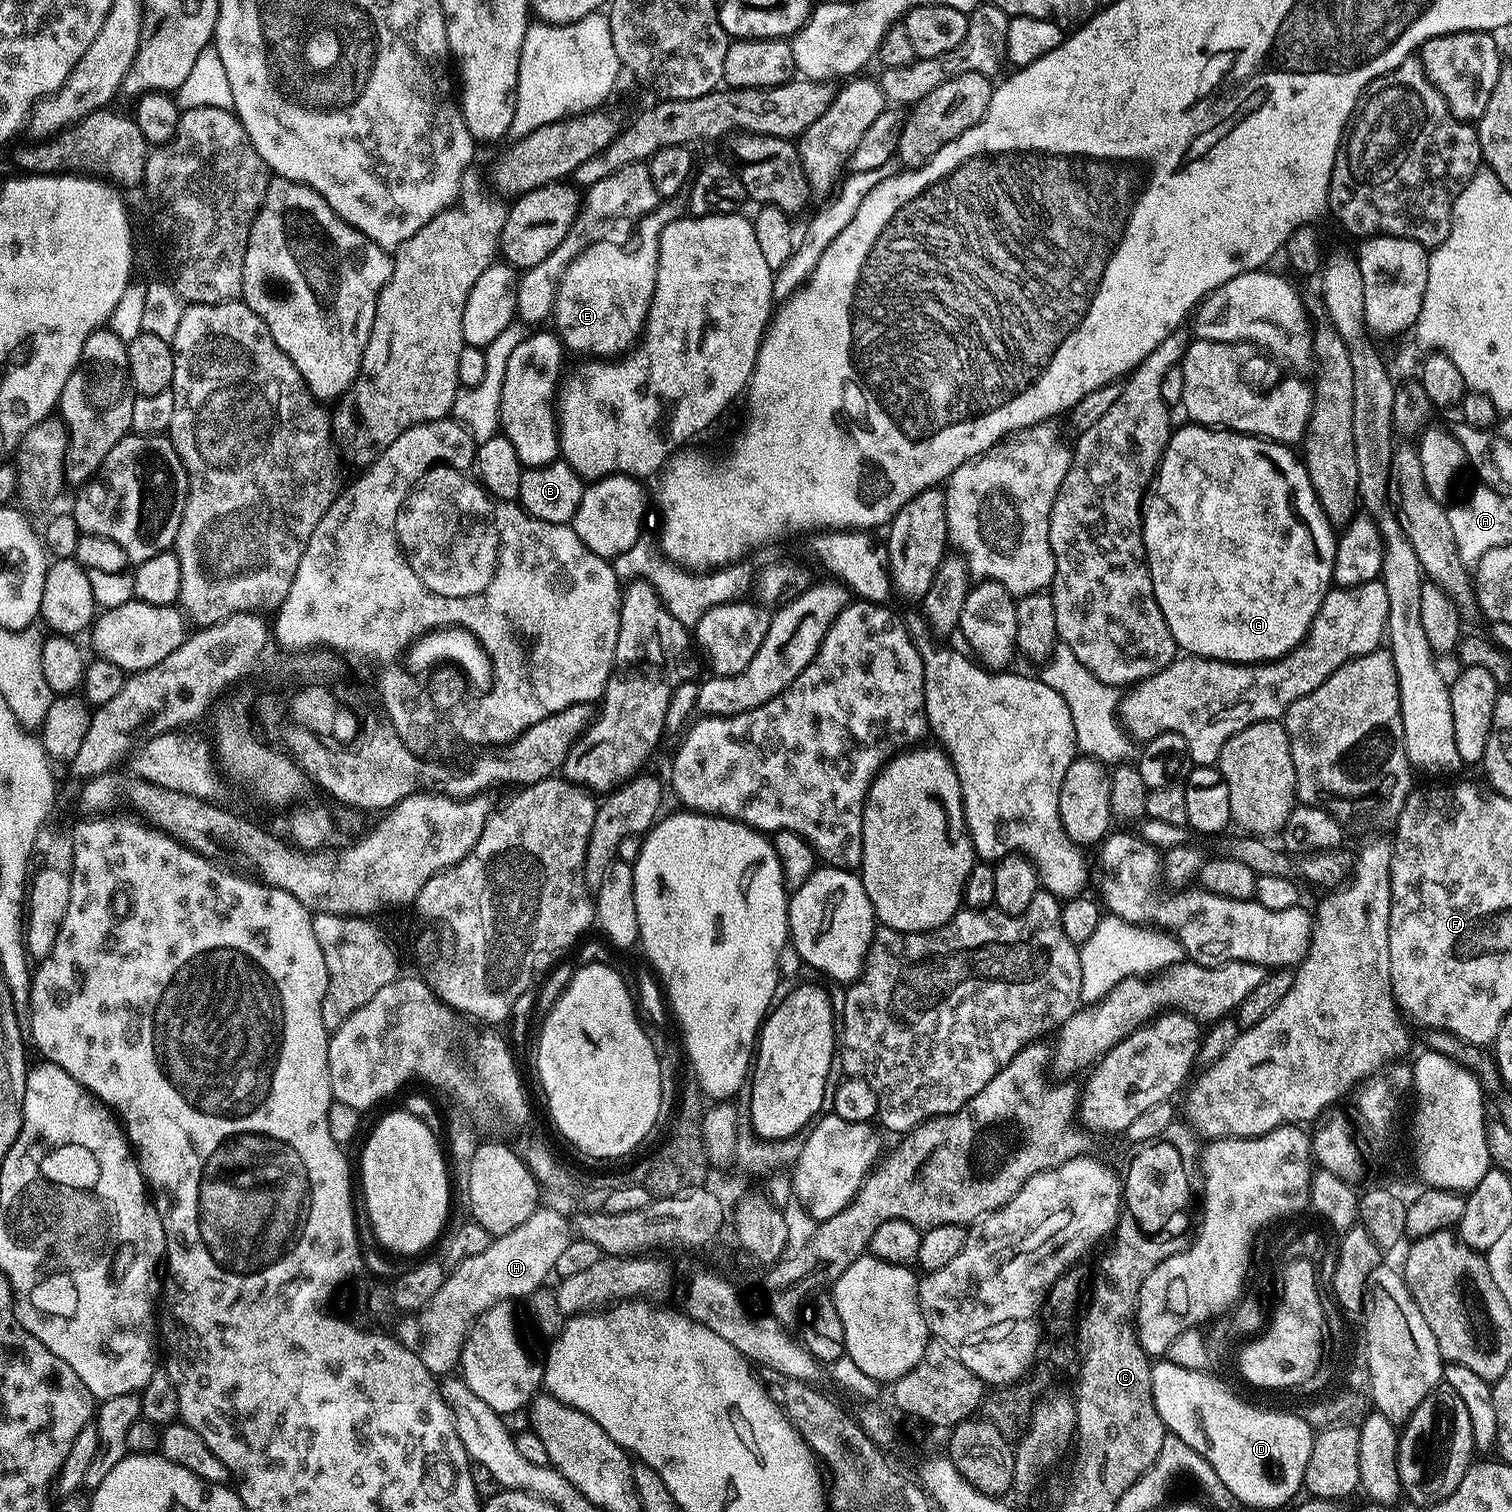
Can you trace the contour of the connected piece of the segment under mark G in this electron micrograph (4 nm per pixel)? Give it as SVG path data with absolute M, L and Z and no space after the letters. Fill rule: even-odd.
M1188 422L1185 425L1185 428L1177 427L1168 440L1142 505L1144 556L1148 559L1154 598L1158 598L1162 618L1166 618L1166 626L1170 626L1170 634L1181 653L1207 660L1228 660L1231 664L1259 664L1277 660L1304 641L1326 594L1333 587L1334 554L1338 539L1334 525L1326 518L1314 494L1314 486L1303 459L1297 453L1295 456L1289 445L1277 444L1275 440L1266 440L1262 436L1246 436L1243 432L1209 428L1203 424Z

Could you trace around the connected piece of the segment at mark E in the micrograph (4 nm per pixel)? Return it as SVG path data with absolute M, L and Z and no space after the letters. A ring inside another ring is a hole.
M668 198L659 204L654 210L650 210L645 216L639 217L635 221L634 227L636 227L636 233L632 236L632 241L628 244L628 252L620 244L611 244L608 238L601 238L596 241L595 244L589 246L586 250L582 250L582 254L578 254L562 274L559 284L556 286L554 293L554 299L550 304L550 316L552 312L552 320L554 325L554 331L560 338L561 344L564 345L565 349L569 353L572 352L588 352L589 354L598 358L616 358L621 354L629 351L639 341L640 333L644 331L644 323L648 317L648 311L650 310L650 302L652 301L652 295L654 294L654 286L656 285L656 271L658 270L658 246L660 245L660 239L662 238L662 230L666 230L666 226L670 222L680 219L681 216L685 215L686 204L683 199L680 198Z

